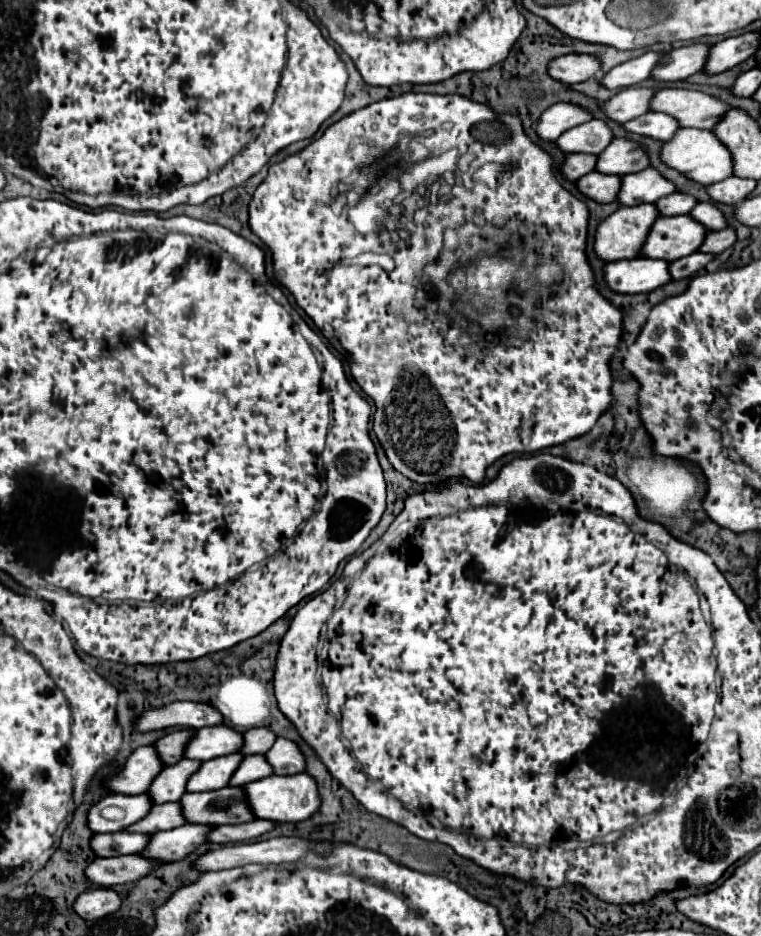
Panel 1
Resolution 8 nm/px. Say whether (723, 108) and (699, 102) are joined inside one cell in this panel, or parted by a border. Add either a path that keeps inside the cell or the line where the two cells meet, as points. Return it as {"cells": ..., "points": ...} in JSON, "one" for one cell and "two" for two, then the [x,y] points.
{"cells":"one","points":[[711,108]]}

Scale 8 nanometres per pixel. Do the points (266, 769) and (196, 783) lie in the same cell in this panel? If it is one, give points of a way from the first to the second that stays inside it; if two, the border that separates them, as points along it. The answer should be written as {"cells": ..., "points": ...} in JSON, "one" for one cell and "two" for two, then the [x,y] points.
{"cells":"two","points":[[229,786],[230,781],[234,776],[234,773],[237,772],[238,767],[242,764],[242,759],[244,759],[245,756]]}

